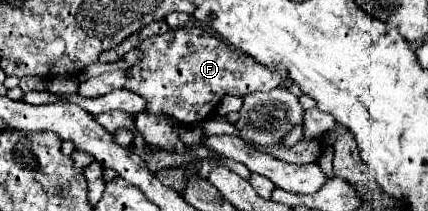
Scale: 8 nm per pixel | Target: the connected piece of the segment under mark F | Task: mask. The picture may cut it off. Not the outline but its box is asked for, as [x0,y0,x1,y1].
[122,27,288,127]

